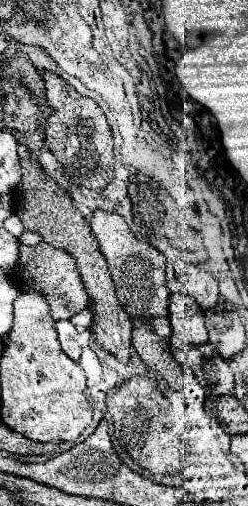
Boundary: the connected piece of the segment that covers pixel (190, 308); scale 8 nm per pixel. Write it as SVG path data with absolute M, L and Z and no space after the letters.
M177 284L169 288L169 320L171 320L171 348L177 352L191 344L205 344L207 328L205 328L205 312L195 304L193 296L187 296L183 288L177 290Z

